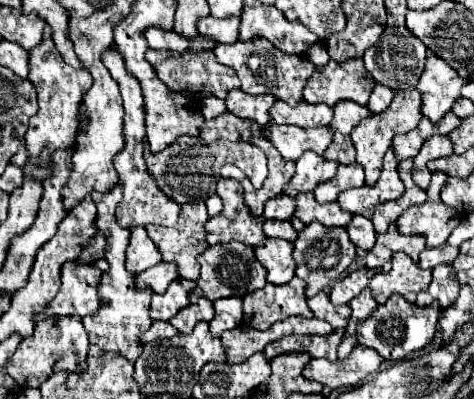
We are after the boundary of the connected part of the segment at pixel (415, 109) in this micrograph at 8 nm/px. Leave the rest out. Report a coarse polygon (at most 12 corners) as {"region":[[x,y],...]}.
{"region":[[417,89],[363,119],[351,139],[365,185],[375,185],[397,133],[421,121]]}

